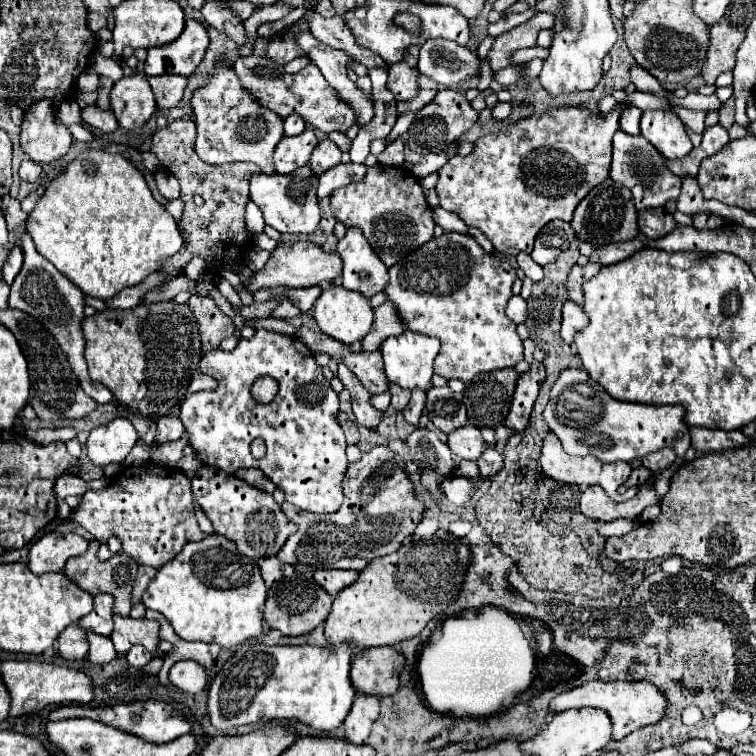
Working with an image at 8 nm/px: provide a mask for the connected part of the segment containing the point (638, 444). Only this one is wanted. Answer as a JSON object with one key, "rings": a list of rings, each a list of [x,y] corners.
{"rings":[[[567,368],[561,372],[557,382],[551,388],[551,398],[543,410],[543,418],[549,424],[549,428],[559,436],[563,448],[567,454],[575,456],[587,456],[593,454],[603,462],[631,462],[635,458],[643,458],[653,450],[659,448],[673,448],[677,456],[683,456],[687,452],[687,446],[691,444],[689,438],[689,426],[685,424],[685,410],[683,406],[647,406],[647,404],[631,404],[611,398],[583,368]]]}

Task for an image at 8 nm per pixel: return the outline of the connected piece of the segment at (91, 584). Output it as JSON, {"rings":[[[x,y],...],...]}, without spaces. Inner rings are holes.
{"rings":[[[91,540],[89,550],[83,556],[75,556],[75,558],[67,560],[65,574],[93,596],[101,594],[101,592],[111,594],[115,598],[113,610],[121,616],[129,616],[129,612],[131,612],[131,586],[133,586],[133,580],[135,580],[135,574],[137,574],[137,562],[127,554],[117,554],[111,560],[101,562],[97,558],[97,550],[99,550],[99,540]]]}

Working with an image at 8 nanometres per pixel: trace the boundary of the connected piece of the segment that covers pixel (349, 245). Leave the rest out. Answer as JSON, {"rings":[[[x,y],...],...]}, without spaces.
{"rings":[[[349,228],[337,244],[337,252],[343,260],[343,286],[347,290],[361,292],[371,298],[389,282],[387,266],[371,250],[367,238],[359,228]]]}

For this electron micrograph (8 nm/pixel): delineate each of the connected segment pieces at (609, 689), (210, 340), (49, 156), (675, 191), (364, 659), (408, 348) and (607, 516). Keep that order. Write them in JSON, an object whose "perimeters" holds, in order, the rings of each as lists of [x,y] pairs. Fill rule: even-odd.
{"perimeters":[[[[593,680],[593,682],[585,682],[573,690],[567,690],[563,694],[559,694],[553,702],[551,702],[551,712],[559,712],[559,710],[569,710],[569,708],[583,708],[583,706],[591,706],[591,708],[599,708],[605,710],[611,716],[613,722],[613,738],[621,740],[627,734],[649,726],[649,724],[657,724],[669,702],[667,696],[655,688],[651,682],[627,682],[627,680],[613,680],[613,682],[605,682],[605,680]]],[[[195,294],[187,300],[187,306],[191,308],[191,312],[195,316],[203,352],[215,350],[223,338],[234,334],[235,325],[233,320],[217,308],[217,304],[211,296]]],[[[41,98],[25,110],[21,124],[21,148],[27,158],[39,164],[53,162],[71,148],[71,132],[57,122],[57,108],[53,100]]],[[[623,130],[615,132],[615,136],[613,136],[613,164],[611,164],[609,176],[615,182],[619,182],[631,190],[637,210],[665,206],[667,200],[677,200],[677,196],[681,192],[681,178],[665,166],[663,154],[641,134],[631,136],[631,134],[625,134]]],[[[393,646],[363,648],[351,664],[351,682],[359,692],[375,696],[391,696],[399,688],[399,676],[405,656]]],[[[403,332],[401,336],[391,336],[381,344],[383,360],[385,360],[385,374],[391,382],[399,384],[401,388],[431,388],[431,376],[433,376],[433,360],[439,354],[439,340],[431,336],[423,336],[417,332]]],[[[589,486],[581,496],[581,512],[593,520],[611,522],[617,518],[639,518],[647,506],[659,502],[655,488],[641,486],[639,494],[627,502],[613,502],[601,486]]]]}

